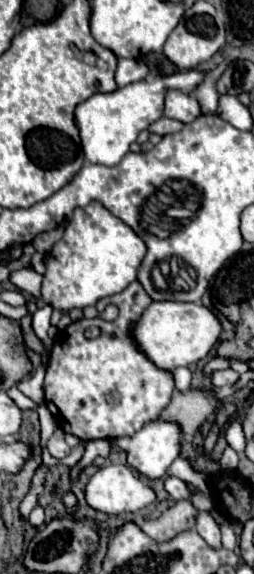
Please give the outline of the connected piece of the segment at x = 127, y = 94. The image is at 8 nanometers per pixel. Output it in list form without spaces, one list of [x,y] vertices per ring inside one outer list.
[[[198,68],[174,72],[170,76],[158,76],[154,80],[140,80],[134,84],[128,84],[124,88],[118,88],[110,94],[94,94],[80,106],[76,106],[74,118],[76,126],[80,128],[82,138],[82,150],[88,162],[92,164],[104,164],[104,166],[116,166],[122,156],[130,150],[130,144],[136,142],[136,136],[146,130],[152,122],[162,118],[164,112],[164,94],[168,90],[182,90],[184,94],[194,94],[196,88],[204,82],[206,72]]]

